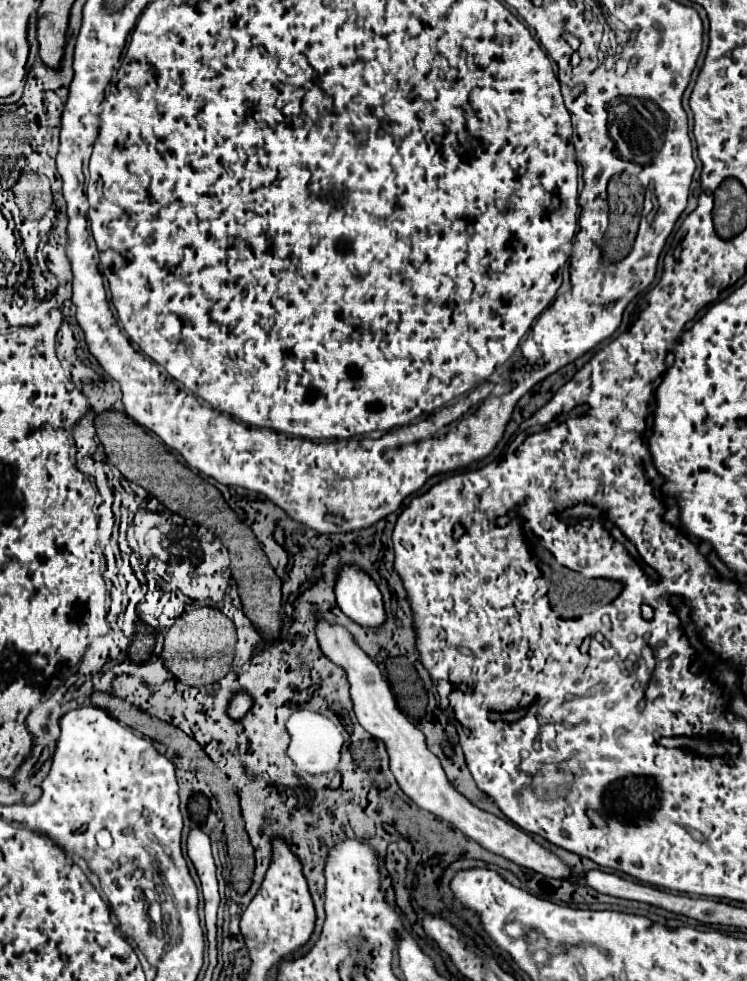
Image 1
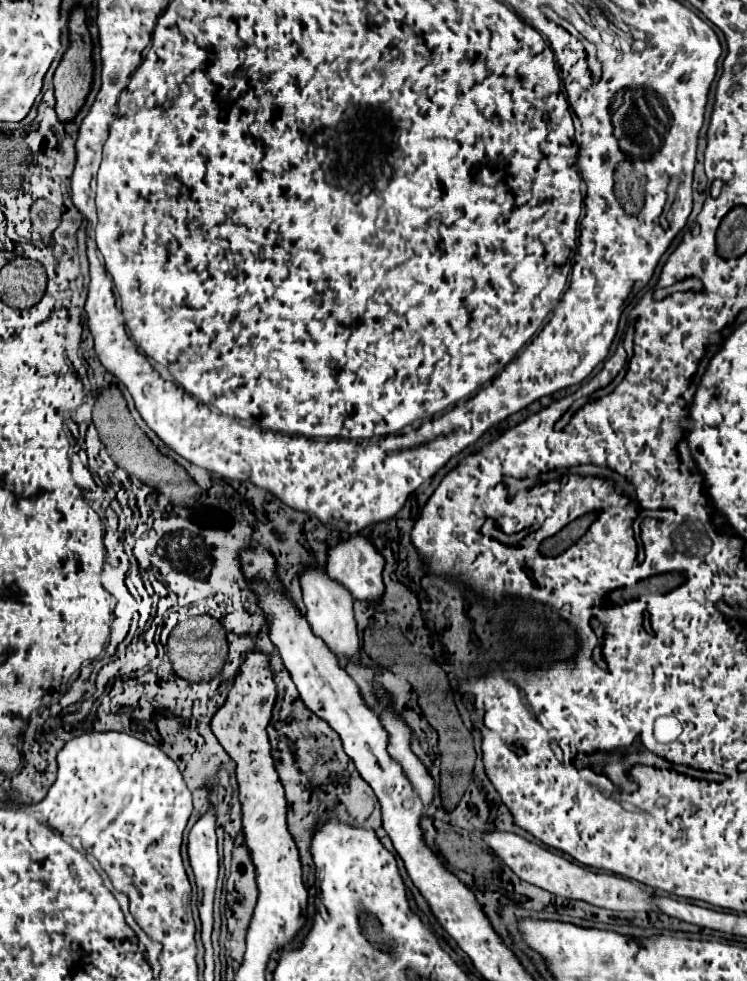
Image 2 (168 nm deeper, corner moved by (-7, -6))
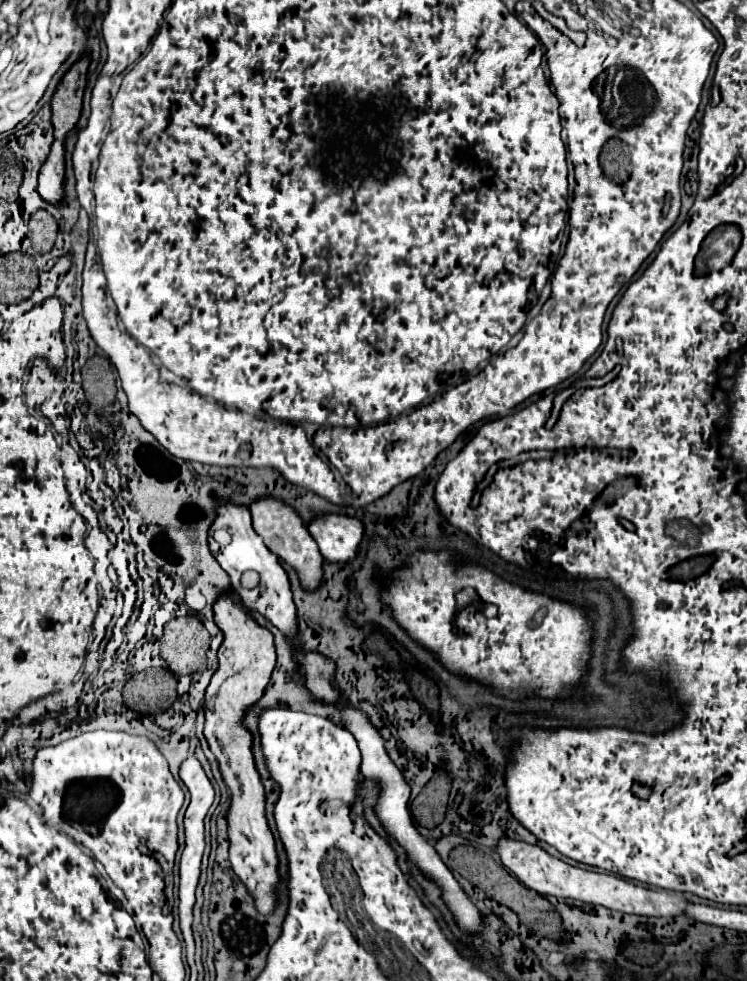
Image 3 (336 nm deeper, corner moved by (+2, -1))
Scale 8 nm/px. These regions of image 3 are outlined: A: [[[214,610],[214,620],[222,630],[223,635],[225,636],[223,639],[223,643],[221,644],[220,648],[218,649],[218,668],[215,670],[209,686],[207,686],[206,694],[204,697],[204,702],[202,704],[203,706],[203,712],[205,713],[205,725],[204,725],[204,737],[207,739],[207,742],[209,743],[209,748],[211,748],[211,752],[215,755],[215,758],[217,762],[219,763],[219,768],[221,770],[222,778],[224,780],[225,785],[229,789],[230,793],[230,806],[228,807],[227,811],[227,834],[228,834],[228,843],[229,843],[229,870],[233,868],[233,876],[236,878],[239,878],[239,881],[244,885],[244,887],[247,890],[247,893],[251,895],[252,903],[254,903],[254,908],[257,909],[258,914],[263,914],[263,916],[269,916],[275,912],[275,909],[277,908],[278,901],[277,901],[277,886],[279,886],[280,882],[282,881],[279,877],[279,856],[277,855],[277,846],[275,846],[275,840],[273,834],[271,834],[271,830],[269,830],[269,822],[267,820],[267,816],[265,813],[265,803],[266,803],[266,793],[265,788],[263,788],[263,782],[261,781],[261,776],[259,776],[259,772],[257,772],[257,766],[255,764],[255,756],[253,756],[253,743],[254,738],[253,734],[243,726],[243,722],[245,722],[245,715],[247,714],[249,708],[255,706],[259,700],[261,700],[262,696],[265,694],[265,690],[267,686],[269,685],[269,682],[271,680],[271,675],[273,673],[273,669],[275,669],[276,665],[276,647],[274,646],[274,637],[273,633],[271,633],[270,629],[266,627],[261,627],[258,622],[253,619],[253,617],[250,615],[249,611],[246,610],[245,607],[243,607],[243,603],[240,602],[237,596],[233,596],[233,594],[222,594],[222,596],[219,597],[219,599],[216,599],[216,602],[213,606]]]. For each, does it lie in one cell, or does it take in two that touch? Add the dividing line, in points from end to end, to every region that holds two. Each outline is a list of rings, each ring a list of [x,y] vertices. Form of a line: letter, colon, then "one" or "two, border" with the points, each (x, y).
A: one

